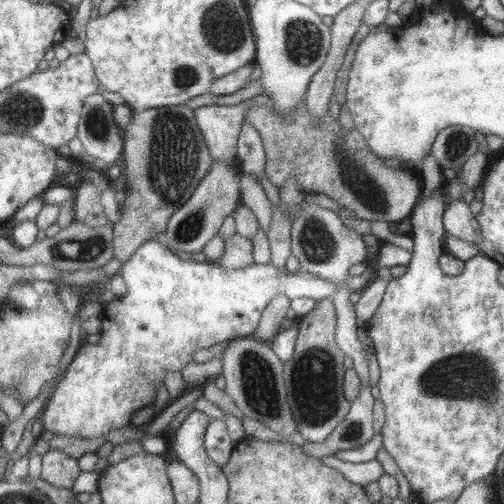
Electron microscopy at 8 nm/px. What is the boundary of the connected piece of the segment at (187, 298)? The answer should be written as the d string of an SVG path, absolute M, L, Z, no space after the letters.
M157 238L148 239L144 241L138 247L138 250L132 255L129 260L123 264L118 273L125 280L128 293L122 295L122 297L116 297L113 301L103 305L103 309L99 314L101 318L101 339L98 344L90 344L88 342L83 342L79 347L75 359L68 365L64 372L64 376L56 382L52 390L52 394L48 399L46 404L46 412L42 415L43 420L43 431L50 430L54 434L64 434L66 436L76 436L76 437L98 437L104 434L108 434L110 430L117 428L122 428L123 426L128 426L131 424L131 416L134 414L138 408L144 407L146 404L150 404L152 397L157 393L157 384L162 383L164 379L165 370L173 370L176 372L181 372L183 364L192 361L192 353L198 348L209 348L215 344L224 344L227 340L240 337L242 335L251 335L256 330L259 325L262 313L264 309L270 304L270 301L279 294L288 296L290 300L293 298L312 298L314 300L320 300L323 298L332 297L333 294L341 288L339 282L338 285L329 281L325 278L320 278L315 274L305 271L299 271L296 273L288 272L286 268L280 270L272 264L252 264L251 266L240 268L240 269L224 269L220 267L215 262L196 262L191 260L182 260L181 257L174 254L163 241Z

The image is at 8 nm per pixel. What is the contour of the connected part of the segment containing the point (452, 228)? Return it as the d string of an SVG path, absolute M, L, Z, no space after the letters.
M454 199L445 208L443 225L446 232L460 238L477 248L479 224L475 214L470 211L464 199Z

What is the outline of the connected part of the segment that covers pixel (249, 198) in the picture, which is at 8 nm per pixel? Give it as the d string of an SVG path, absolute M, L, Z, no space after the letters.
M242 172L241 192L242 202L254 211L259 225L267 233L272 222L273 205L266 197L265 186L256 175Z

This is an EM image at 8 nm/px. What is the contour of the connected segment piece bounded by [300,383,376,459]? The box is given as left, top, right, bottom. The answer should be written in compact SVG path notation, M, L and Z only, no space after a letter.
M370 383L361 387L356 400L351 402L348 414L334 427L326 440L320 442L308 441L302 450L314 458L336 455L341 450L361 448L370 442L375 435L372 427L372 412L374 412L374 396Z

